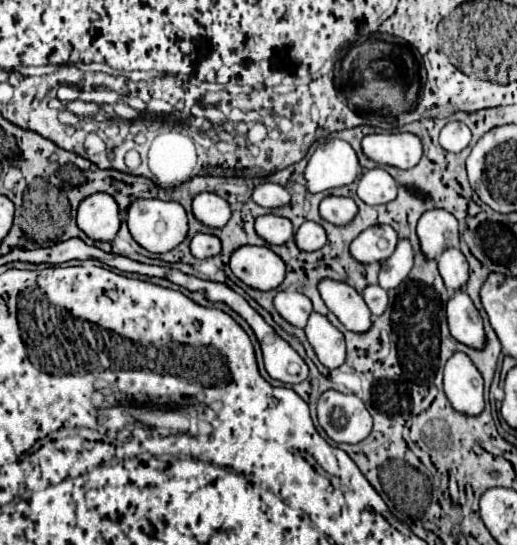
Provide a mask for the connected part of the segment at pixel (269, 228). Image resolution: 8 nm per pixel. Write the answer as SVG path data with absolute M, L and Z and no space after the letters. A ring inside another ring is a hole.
M263 215L255 221L255 233L269 245L283 245L293 237L291 221L277 215Z

